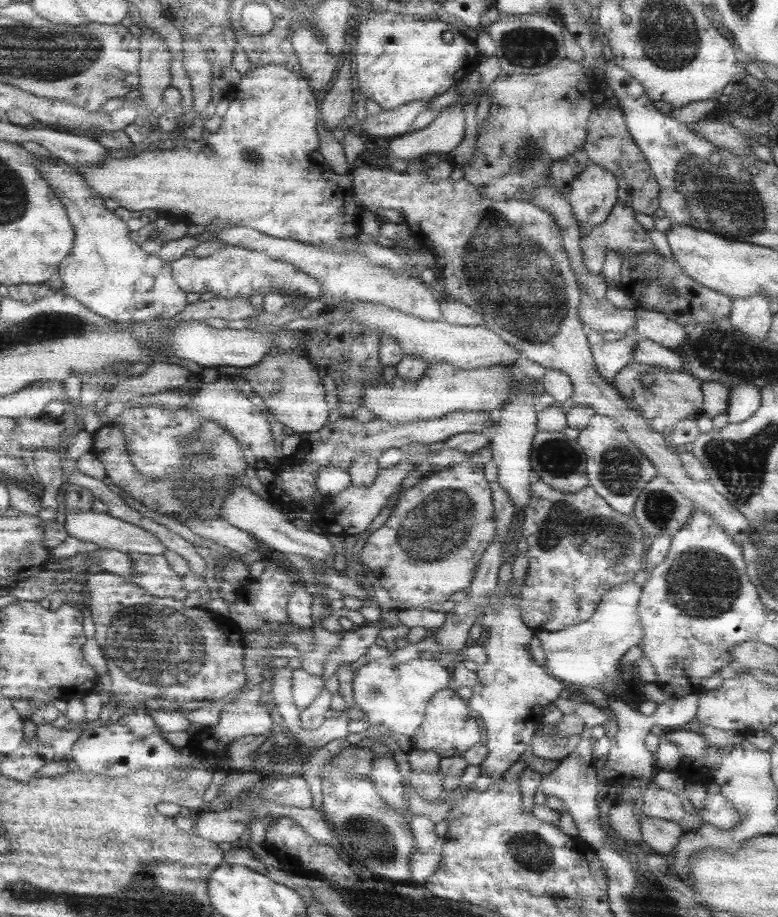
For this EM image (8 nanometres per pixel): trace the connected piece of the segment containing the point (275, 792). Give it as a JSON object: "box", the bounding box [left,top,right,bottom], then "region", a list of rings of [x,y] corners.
{"box":[260,776,313,808],"region":[[[301,776],[279,779],[266,786],[265,779],[260,783],[262,797],[270,803],[295,808],[311,808],[313,794],[307,786],[307,780]]]}

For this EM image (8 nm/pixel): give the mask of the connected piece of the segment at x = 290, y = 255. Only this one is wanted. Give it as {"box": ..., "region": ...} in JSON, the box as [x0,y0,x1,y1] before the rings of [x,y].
{"box":[213,225,442,320],"region":[[[237,225],[219,230],[213,239],[228,246],[265,252],[273,258],[294,264],[300,271],[315,277],[322,284],[323,301],[331,306],[340,304],[341,301],[365,301],[400,310],[421,320],[442,319],[441,293],[437,287],[410,277],[409,272],[394,272],[390,268],[377,266],[366,256],[345,255],[343,251],[321,249],[293,239],[273,238],[254,228]]]}

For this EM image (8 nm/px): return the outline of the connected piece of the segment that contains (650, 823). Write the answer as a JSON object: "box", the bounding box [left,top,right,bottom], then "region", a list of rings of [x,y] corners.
{"box":[640,812,683,854],"region":[[[640,812],[640,833],[642,846],[647,846],[650,852],[668,854],[675,848],[683,830],[679,825],[656,818],[647,818]]]}

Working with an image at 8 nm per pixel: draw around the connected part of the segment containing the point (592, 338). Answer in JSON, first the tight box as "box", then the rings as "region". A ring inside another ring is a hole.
{"box":[585,330,637,382],"region":[[[585,330],[593,364],[605,382],[611,382],[613,375],[632,362],[637,334],[629,331],[618,340],[610,340],[594,330]]]}

